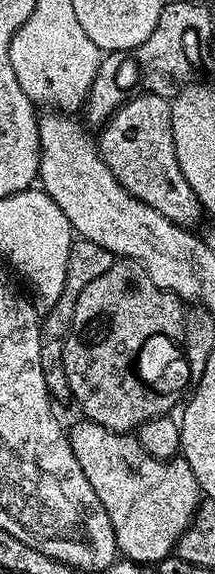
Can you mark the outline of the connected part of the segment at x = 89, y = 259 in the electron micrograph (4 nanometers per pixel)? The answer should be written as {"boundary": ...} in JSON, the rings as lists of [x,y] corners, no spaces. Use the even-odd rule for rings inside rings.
{"boundary":[[[77,237],[72,243],[69,250],[69,259],[66,263],[65,290],[58,302],[54,304],[53,310],[43,315],[42,318],[42,341],[40,343],[42,368],[44,369],[46,388],[53,399],[59,400],[59,398],[67,399],[69,397],[68,381],[62,364],[62,352],[64,351],[63,341],[72,325],[74,304],[85,284],[90,280],[98,280],[98,276],[102,276],[102,272],[107,272],[112,267],[113,261],[114,255],[106,248],[102,248],[102,244],[94,244],[94,240]]]}

